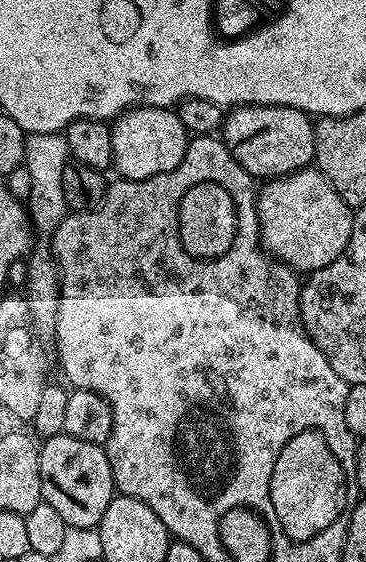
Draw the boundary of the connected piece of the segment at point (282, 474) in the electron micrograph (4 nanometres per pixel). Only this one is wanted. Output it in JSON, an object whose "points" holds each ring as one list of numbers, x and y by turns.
{"points":[[320,430,301,432,281,448,281,456,273,464,269,496,274,525,279,525,282,537,291,542,308,542,335,525,348,505,347,477]]}

